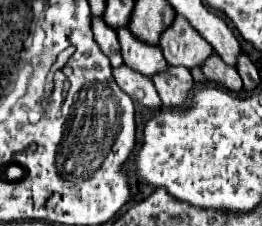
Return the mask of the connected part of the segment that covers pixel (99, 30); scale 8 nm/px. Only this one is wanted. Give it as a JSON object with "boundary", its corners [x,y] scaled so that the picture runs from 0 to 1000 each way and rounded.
{"boundary":[[[351,71],[351,142],[359,142],[359,177],[374,186],[382,221],[420,257],[427,292],[458,292],[466,248],[458,248],[458,195],[450,195],[443,133],[420,124],[382,71]]]}

